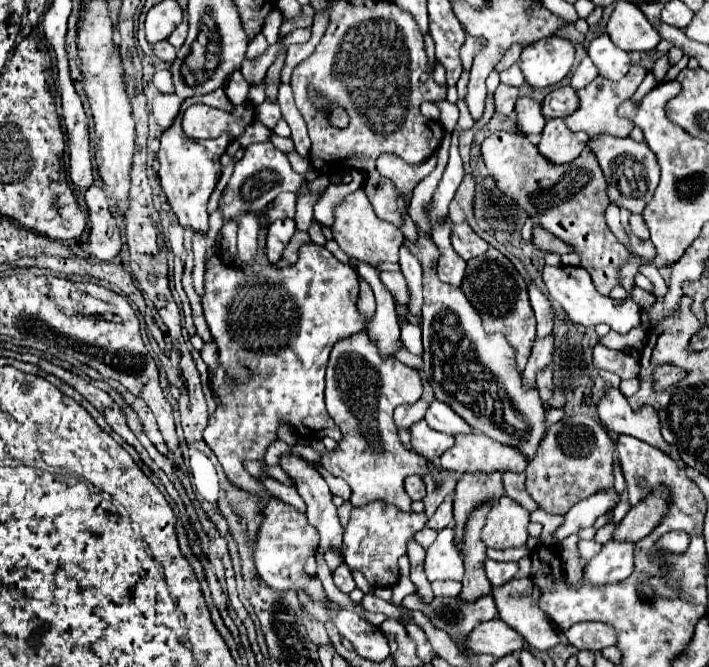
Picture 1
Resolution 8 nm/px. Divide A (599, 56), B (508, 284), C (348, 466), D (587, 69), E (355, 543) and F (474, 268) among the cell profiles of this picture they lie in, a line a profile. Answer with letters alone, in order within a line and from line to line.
A
B F
C
D
E

